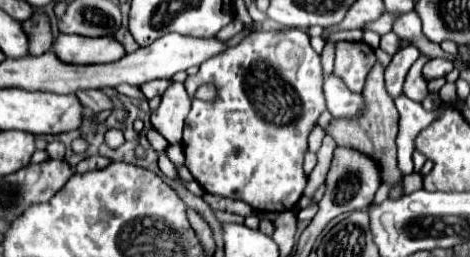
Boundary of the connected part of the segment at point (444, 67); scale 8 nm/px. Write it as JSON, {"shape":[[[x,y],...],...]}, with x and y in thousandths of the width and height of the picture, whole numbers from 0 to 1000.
{"shape":[[[921,226],[913,233],[904,257],[900,257],[900,304],[913,311],[913,304],[934,304],[934,296],[947,296],[964,272],[964,249],[955,233],[943,233],[943,226]]]}

